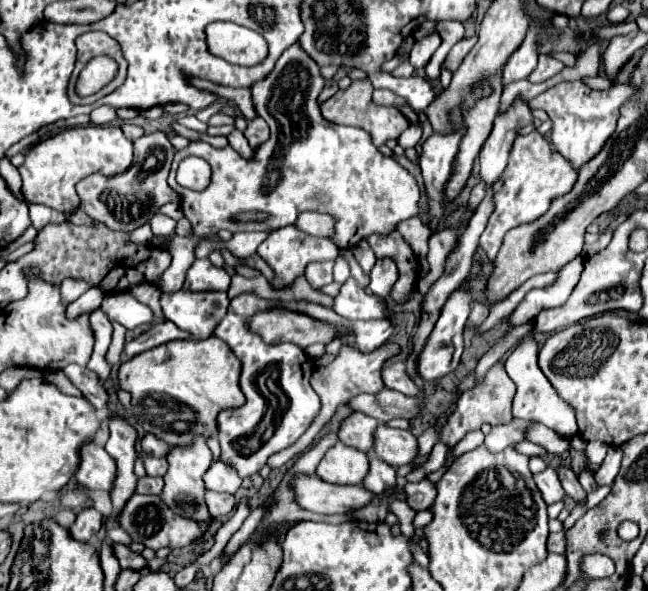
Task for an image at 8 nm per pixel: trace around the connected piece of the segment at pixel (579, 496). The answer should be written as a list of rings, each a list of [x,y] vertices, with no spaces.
[[[560,468],[560,470],[558,470],[558,476],[560,476],[562,488],[566,490],[566,494],[568,494],[570,498],[574,498],[576,504],[582,504],[582,502],[586,500],[586,492],[584,492],[584,488],[580,486],[578,476],[576,476],[570,468]]]

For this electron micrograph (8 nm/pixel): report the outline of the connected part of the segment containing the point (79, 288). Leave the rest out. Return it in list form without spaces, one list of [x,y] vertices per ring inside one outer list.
[[[66,278],[60,284],[60,292],[62,292],[62,300],[64,302],[72,302],[76,298],[80,298],[80,294],[84,294],[88,288],[92,288],[90,284],[86,284],[86,280],[74,280],[74,278]]]

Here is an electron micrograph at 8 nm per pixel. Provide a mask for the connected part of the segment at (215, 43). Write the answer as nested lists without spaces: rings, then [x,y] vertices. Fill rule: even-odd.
[[[212,22],[206,28],[208,50],[231,64],[254,66],[268,55],[268,44],[256,32],[232,22]]]

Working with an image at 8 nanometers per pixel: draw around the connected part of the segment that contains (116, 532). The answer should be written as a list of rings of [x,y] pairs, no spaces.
[[[112,526],[112,528],[108,528],[108,538],[112,540],[112,542],[120,542],[120,544],[124,544],[124,546],[130,546],[130,536],[126,534],[126,530],[122,530],[120,526]]]

